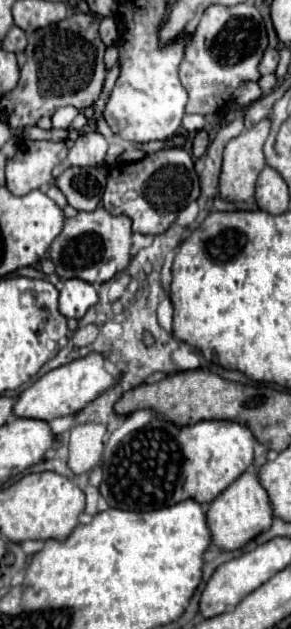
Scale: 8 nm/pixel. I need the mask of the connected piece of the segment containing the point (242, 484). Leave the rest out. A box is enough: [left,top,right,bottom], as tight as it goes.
[207,473,273,551]

